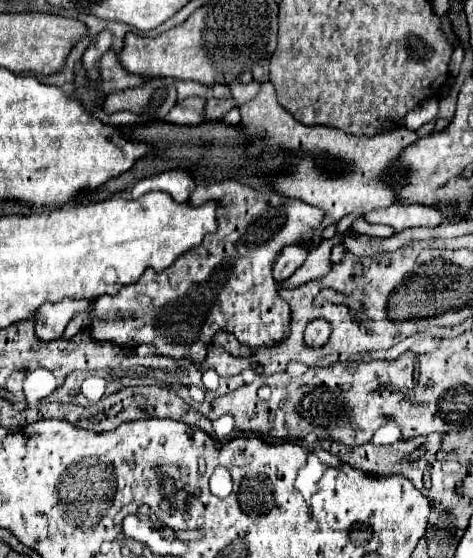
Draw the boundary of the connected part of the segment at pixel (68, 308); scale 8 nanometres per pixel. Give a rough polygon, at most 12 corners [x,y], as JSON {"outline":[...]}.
{"outline":[[89,299],[43,303],[45,319],[35,327],[41,339],[61,337],[73,315],[91,315]]}

